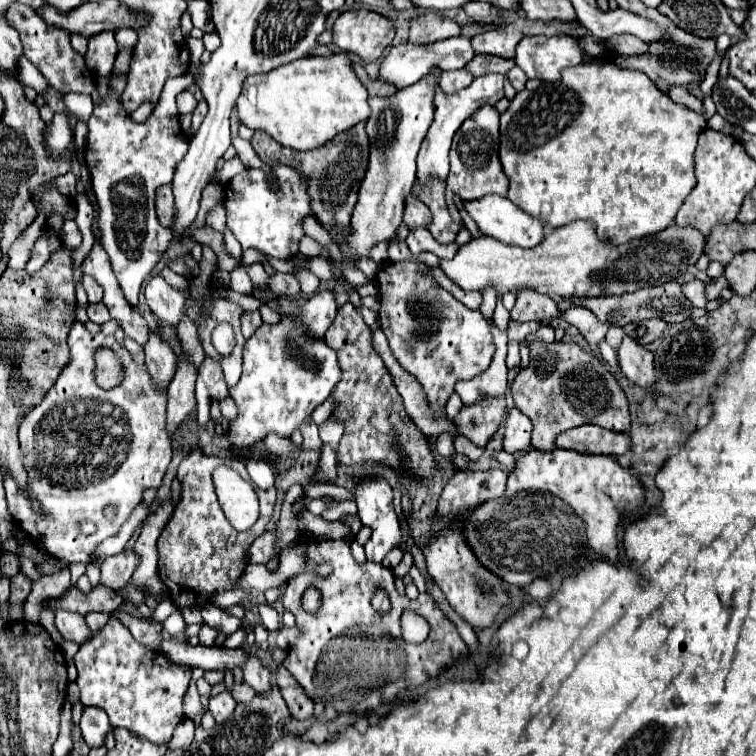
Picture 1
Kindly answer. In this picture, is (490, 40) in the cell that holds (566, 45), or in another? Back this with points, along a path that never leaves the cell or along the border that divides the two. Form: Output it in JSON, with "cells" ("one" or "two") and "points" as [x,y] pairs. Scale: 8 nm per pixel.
{"cells":"two","points":[[514,59],[516,57],[517,45],[519,44],[519,41],[521,41],[521,39],[524,39],[525,37],[537,35],[553,36],[569,34]]}

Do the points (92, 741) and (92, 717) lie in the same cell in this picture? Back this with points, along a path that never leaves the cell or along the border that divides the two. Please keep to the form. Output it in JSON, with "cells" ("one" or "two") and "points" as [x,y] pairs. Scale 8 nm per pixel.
{"cells":"one","points":[[86,728]]}

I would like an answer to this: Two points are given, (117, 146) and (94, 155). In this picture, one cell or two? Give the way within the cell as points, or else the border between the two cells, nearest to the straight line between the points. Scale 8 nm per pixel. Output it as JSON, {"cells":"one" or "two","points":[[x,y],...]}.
{"cells":"one","points":[[103,155]]}

